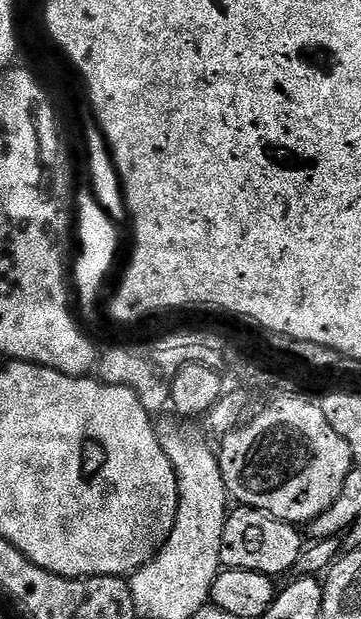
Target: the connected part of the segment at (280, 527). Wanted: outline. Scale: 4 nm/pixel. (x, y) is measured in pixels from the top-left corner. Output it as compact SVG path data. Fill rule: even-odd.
M237 505L228 512L222 539L221 562L230 571L243 569L270 577L289 575L303 550L301 535L296 526L263 509Z

